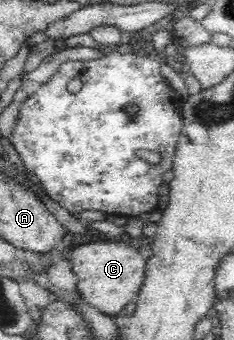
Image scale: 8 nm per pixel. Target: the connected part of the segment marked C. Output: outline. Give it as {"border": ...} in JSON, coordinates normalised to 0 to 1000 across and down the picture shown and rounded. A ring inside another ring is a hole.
{"border":[[[380,712],[325,726],[299,753],[312,803],[338,818],[329,850],[355,879],[449,926],[491,932],[543,891],[573,888],[603,850],[624,768],[603,762],[603,735],[551,726],[534,712]]]}

